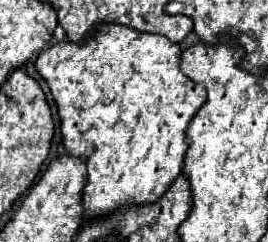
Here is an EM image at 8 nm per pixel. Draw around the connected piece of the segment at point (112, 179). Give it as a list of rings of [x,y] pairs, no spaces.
[[[99,25],[97,31],[95,31],[95,37],[91,37],[91,41],[87,41],[85,45],[75,45],[71,41],[61,41],[61,43],[55,43],[51,47],[47,47],[39,57],[37,57],[37,71],[39,75],[47,81],[49,89],[51,89],[51,95],[57,103],[57,111],[59,111],[59,117],[61,117],[61,135],[63,135],[63,147],[67,151],[67,155],[71,157],[79,157],[83,161],[87,161],[87,183],[85,183],[85,189],[81,193],[81,205],[83,205],[83,221],[89,223],[89,221],[95,221],[99,217],[105,217],[105,215],[111,215],[115,213],[117,209],[121,209],[123,205],[151,205],[155,203],[161,193],[165,193],[167,187],[173,185],[173,181],[181,175],[181,167],[183,167],[183,161],[185,161],[185,153],[187,153],[187,147],[189,147],[189,141],[187,141],[187,127],[191,123],[191,119],[195,117],[195,113],[199,111],[199,107],[203,105],[205,101],[205,87],[199,85],[199,83],[193,83],[189,77],[185,77],[181,71],[179,71],[179,59],[181,59],[181,49],[179,45],[171,43],[167,37],[161,37],[161,35],[153,35],[153,33],[141,33],[137,29],[131,29],[131,27],[125,27],[125,25]]]

